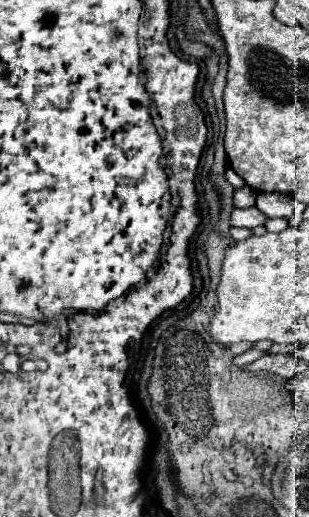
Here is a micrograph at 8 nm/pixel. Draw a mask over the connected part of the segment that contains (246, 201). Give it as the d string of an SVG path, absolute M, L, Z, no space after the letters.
M250 187L236 189L234 205L236 205L236 207L254 207L254 205L256 205L256 191L250 189Z

